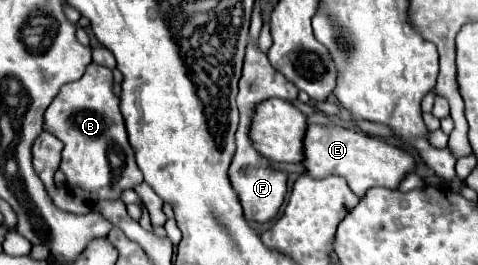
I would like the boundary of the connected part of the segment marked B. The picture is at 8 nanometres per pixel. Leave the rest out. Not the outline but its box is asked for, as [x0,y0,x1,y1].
[44,63,142,203]

